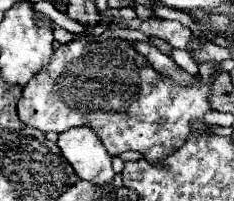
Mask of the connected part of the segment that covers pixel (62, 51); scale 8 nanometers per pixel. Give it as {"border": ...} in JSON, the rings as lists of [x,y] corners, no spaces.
{"border":[[[109,37],[105,41],[77,39],[55,49],[49,67],[41,69],[41,73],[37,73],[37,77],[33,77],[29,85],[25,85],[17,105],[19,119],[25,125],[31,125],[43,133],[47,131],[63,133],[65,129],[85,125],[95,129],[109,155],[119,155],[123,151],[137,151],[151,165],[159,165],[163,159],[173,155],[191,135],[211,133],[211,125],[207,125],[203,117],[205,113],[211,111],[209,97],[217,69],[215,63],[203,63],[203,61],[199,61],[197,67],[199,73],[195,75],[195,81],[183,87],[173,79],[161,79],[159,71],[127,39],[119,39],[119,37]]]}

